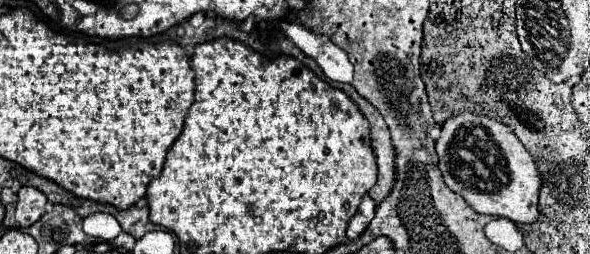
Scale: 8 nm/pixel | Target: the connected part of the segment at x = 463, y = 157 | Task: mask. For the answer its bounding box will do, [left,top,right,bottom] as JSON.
[437,112,541,224]

